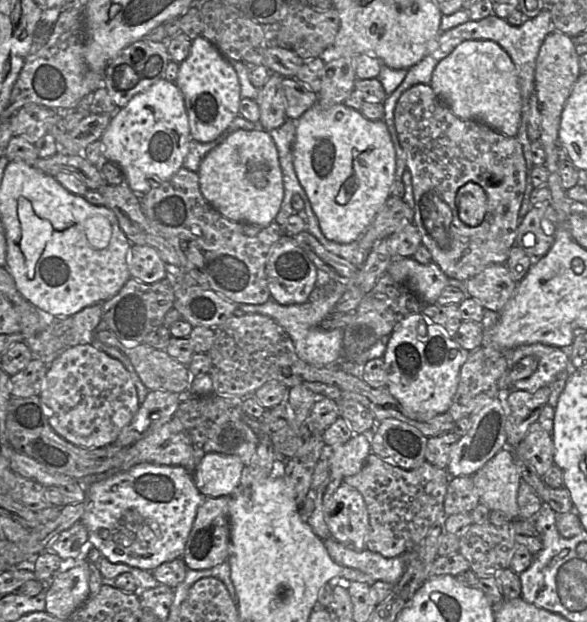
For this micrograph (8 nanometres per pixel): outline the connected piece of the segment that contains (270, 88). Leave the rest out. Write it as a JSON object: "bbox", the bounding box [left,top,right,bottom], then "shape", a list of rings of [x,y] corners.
{"bbox":[256,73,287,131],"shape":[[[271,73],[264,86],[260,88],[256,102],[260,109],[260,124],[263,129],[270,131],[280,127],[287,119],[282,76]]]}

